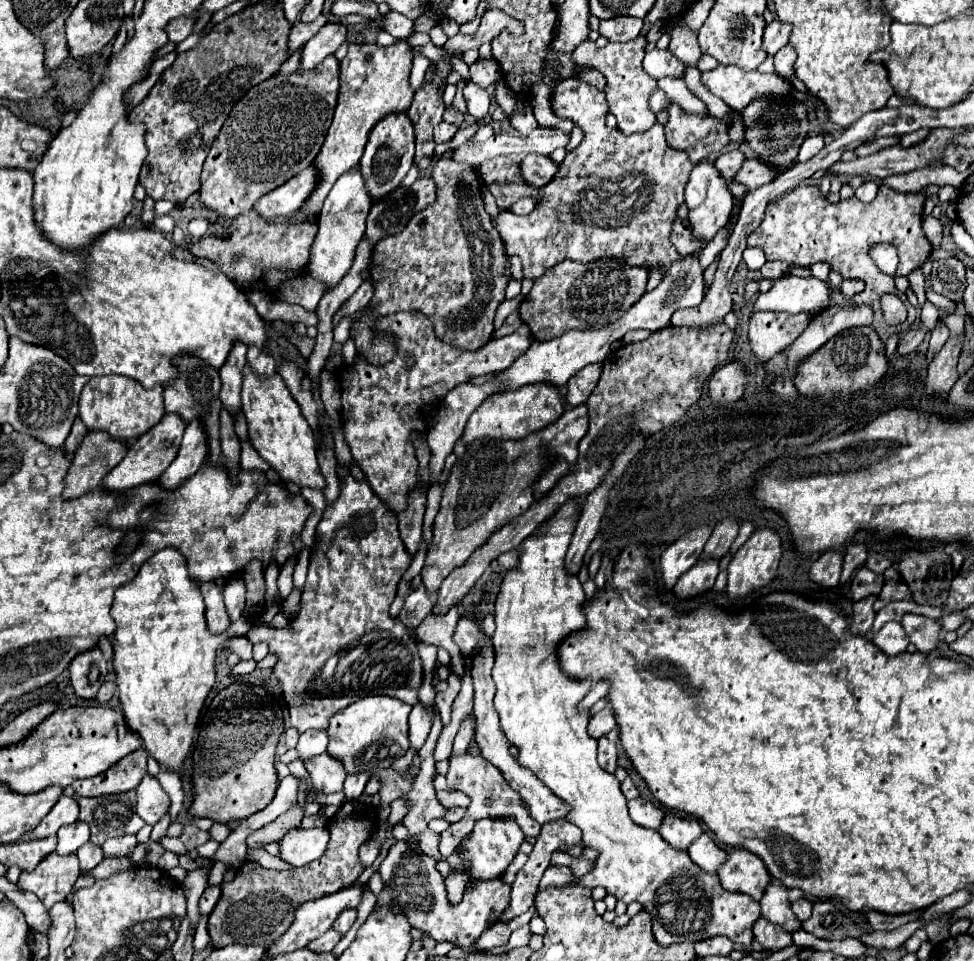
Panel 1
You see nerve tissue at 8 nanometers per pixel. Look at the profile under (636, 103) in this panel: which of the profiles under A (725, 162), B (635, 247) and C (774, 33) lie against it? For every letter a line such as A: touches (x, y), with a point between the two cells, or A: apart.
A: apart
B: touches (635, 132)
C: apart

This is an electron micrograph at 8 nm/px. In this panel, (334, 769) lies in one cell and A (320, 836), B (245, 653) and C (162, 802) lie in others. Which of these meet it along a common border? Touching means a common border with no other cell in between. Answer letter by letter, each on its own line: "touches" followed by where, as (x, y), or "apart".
A: apart
B: apart
C: apart

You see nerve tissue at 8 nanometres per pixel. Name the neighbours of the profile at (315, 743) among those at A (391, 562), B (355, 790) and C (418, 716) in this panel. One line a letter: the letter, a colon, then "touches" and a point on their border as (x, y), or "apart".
A: touches (313, 728)
B: apart
C: apart

